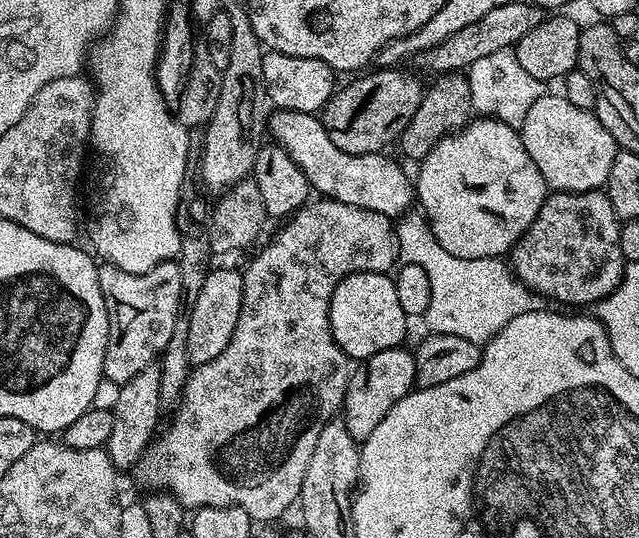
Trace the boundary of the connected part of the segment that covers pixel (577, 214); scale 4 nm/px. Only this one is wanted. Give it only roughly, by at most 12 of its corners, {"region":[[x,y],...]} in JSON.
{"region":[[604,189],[550,193],[508,265],[542,299],[592,307],[623,280]]}

